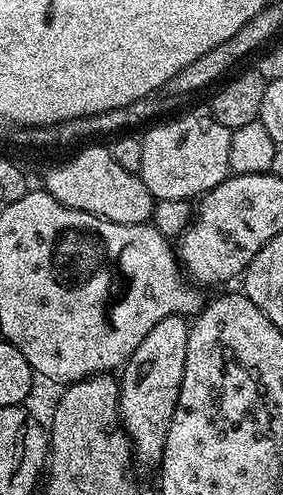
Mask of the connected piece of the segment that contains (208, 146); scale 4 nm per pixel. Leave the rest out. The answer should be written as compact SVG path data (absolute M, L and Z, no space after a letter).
M209 111L186 113L175 121L170 120L163 120L141 134L144 151L140 162L142 182L159 201L190 201L201 198L203 193L224 183L231 176L231 130L216 123Z

